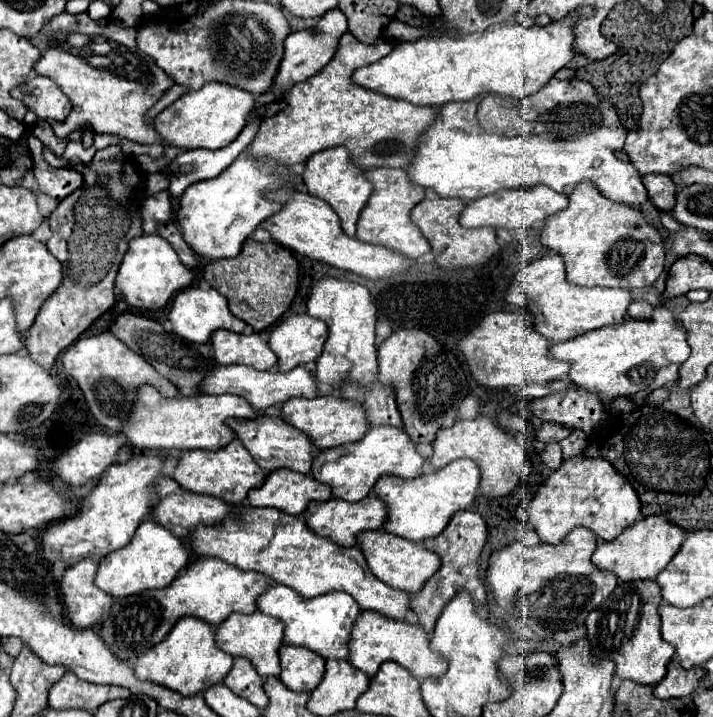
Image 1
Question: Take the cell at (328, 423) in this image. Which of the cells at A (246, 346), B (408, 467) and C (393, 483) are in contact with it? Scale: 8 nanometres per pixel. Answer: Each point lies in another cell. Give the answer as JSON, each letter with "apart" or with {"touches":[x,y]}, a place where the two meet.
{"A":"apart","B":{"touches":[347,443]},"C":"apart"}

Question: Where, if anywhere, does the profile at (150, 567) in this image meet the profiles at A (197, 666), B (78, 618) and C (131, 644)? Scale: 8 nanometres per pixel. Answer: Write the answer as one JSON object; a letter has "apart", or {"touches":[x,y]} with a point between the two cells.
{"A":"apart","B":{"touches":[97,585]},"C":{"touches":[154,588]}}

